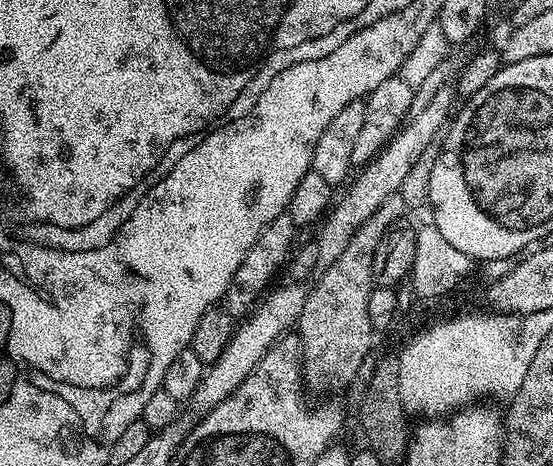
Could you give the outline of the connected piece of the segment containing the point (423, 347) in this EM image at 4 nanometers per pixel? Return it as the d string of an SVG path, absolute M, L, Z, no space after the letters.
M489 310L473 312L470 316L461 312L458 316L449 316L446 320L427 325L418 336L410 338L409 345L397 356L399 394L403 397L406 413L444 418L474 402L508 402L513 399L519 386L523 386L523 378L527 378L527 369L531 366L531 358L535 358L535 352L513 352L513 320L489 320L492 314Z

